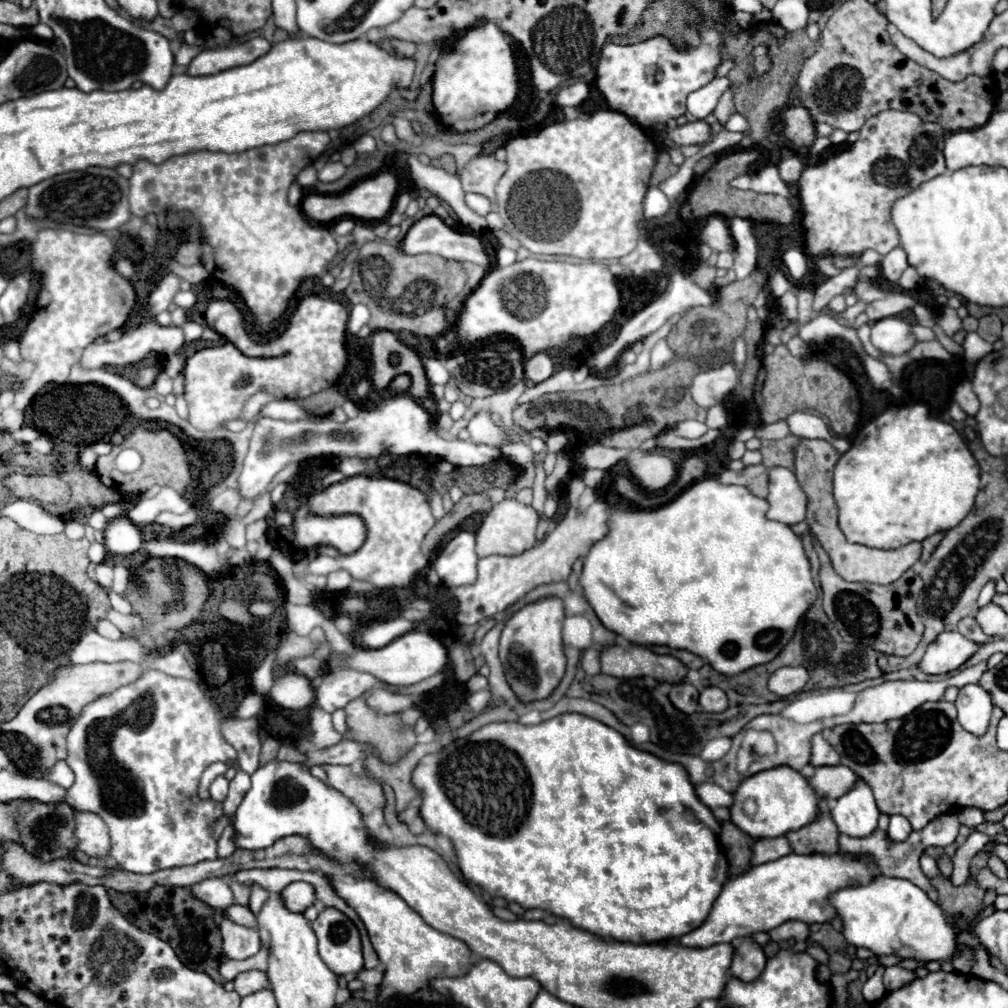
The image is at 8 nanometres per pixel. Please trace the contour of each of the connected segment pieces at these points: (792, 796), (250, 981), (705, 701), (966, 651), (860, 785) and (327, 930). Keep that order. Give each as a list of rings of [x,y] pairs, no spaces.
[[[788,766],[762,770],[742,780],[732,796],[734,804],[730,806],[730,822],[754,838],[784,836],[790,830],[800,830],[804,824],[816,820],[818,816],[816,792],[808,788],[808,780],[800,772]]]
[[[250,970],[250,972],[242,972],[234,978],[234,990],[240,996],[248,996],[248,994],[264,990],[264,988],[268,988],[268,978],[264,972]]]
[[[708,686],[700,692],[700,706],[704,712],[724,712],[728,708],[728,696],[716,686]]]
[[[948,630],[936,636],[936,640],[928,646],[918,668],[926,674],[946,674],[960,668],[976,650],[976,642],[964,638],[956,630]]]
[[[858,778],[852,790],[840,796],[832,808],[832,818],[838,826],[838,832],[854,838],[870,836],[878,826],[878,816],[880,810],[874,802],[872,790],[862,778]]]
[[[326,908],[312,922],[318,936],[318,950],[334,974],[356,974],[362,970],[360,932],[354,922],[336,908]]]

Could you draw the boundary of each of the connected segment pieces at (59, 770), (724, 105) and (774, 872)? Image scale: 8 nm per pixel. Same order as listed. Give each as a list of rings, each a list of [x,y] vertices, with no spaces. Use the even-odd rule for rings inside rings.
[[[58,760],[52,768],[44,770],[42,776],[46,780],[50,780],[52,784],[58,784],[62,788],[70,788],[74,784],[74,772],[68,768],[68,764],[64,760]]]
[[[726,90],[726,92],[722,94],[716,110],[714,110],[714,116],[716,116],[722,124],[726,124],[732,114],[736,114],[736,108],[734,108],[734,102],[732,102],[732,90]]]
[[[788,854],[780,860],[752,866],[740,876],[732,876],[724,882],[708,918],[700,928],[658,944],[680,944],[688,948],[708,948],[712,944],[730,944],[756,932],[768,932],[786,920],[802,920],[808,924],[822,924],[832,920],[832,908],[828,908],[828,892],[832,888],[844,888],[844,884],[866,884],[876,876],[876,868],[866,860],[856,860],[848,854]]]

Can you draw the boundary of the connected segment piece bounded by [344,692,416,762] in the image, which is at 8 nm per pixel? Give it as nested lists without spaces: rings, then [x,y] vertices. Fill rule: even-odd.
[[[364,692],[360,698],[354,698],[352,702],[346,704],[344,712],[348,718],[348,728],[350,732],[346,734],[346,738],[350,740],[358,740],[358,742],[370,742],[376,746],[376,756],[380,756],[382,760],[396,760],[396,756],[400,756],[400,752],[406,752],[408,748],[412,748],[416,744],[416,734],[412,732],[410,726],[406,726],[400,718],[400,714],[378,714],[374,712],[368,702],[366,702],[368,692]]]

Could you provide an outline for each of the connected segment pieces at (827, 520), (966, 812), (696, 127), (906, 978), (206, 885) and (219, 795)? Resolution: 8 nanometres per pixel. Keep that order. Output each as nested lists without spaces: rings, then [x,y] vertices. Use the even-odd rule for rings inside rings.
[[[800,438],[800,444],[796,450],[796,472],[794,474],[796,474],[802,490],[808,496],[806,522],[810,524],[810,530],[814,534],[818,534],[816,538],[820,540],[822,548],[830,556],[832,568],[838,576],[842,576],[848,582],[892,584],[908,568],[912,568],[914,562],[918,562],[920,552],[922,552],[922,544],[912,542],[912,544],[898,548],[898,550],[876,550],[876,548],[868,548],[862,544],[850,544],[846,540],[844,532],[838,528],[838,508],[836,508],[834,496],[832,496],[832,468],[836,466],[838,458],[840,458],[840,454],[836,452],[836,448],[832,448],[830,442],[818,440],[818,438],[814,438],[814,440]]]
[[[962,808],[958,812],[958,820],[964,824],[964,826],[970,826],[970,828],[976,828],[978,824],[984,822],[984,816],[978,808]]]
[[[696,120],[696,122],[688,122],[688,124],[684,124],[684,126],[678,126],[678,128],[674,128],[674,130],[668,130],[666,126],[664,128],[658,128],[658,130],[666,130],[668,132],[668,136],[676,142],[676,144],[680,144],[680,146],[690,146],[690,144],[706,144],[708,140],[710,140],[710,136],[712,136],[712,128],[710,128],[710,124],[708,122],[704,122],[704,120]]]
[[[890,966],[890,968],[886,968],[886,974],[884,974],[884,986],[888,992],[904,988],[914,980],[916,980],[914,970],[906,970],[902,966]]]
[[[206,878],[206,880],[200,880],[196,884],[190,884],[186,886],[186,890],[204,900],[210,908],[228,908],[228,904],[234,904],[234,898],[232,898],[232,890],[228,888],[228,884],[220,878]]]
[[[224,776],[214,778],[214,782],[210,784],[210,796],[218,802],[224,802],[224,796],[228,794],[228,780]]]

